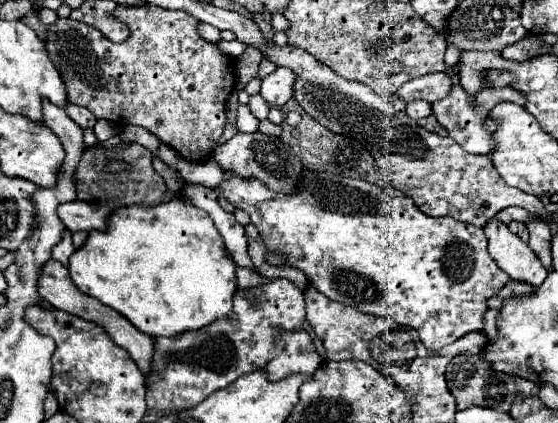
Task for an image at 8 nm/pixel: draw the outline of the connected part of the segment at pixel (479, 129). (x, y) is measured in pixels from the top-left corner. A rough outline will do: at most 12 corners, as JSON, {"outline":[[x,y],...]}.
{"outline":[[455,85],[433,103],[437,121],[463,149],[487,155],[485,118],[505,100],[524,107],[511,87],[483,89],[476,100]]}

